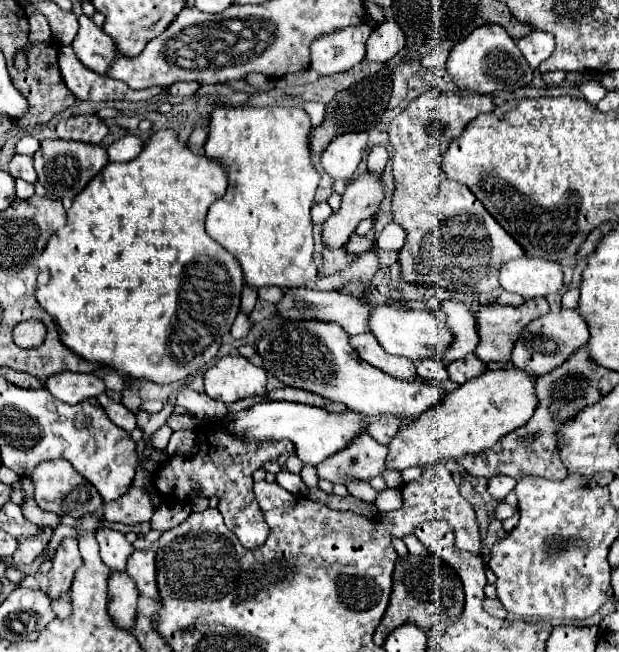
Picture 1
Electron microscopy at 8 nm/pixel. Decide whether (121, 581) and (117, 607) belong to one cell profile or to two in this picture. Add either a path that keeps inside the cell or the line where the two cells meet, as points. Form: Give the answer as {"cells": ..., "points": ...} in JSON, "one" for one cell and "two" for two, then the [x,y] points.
{"cells":"one","points":[[125,596]]}

